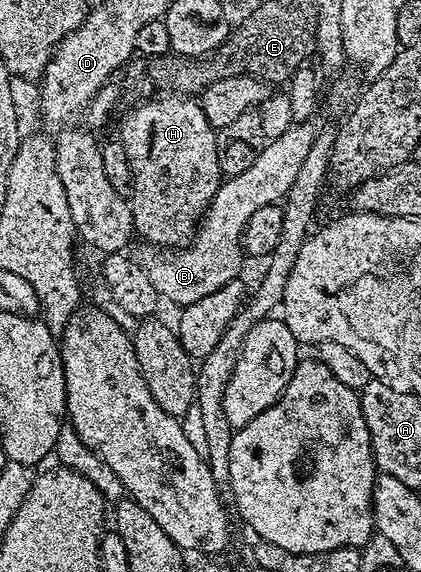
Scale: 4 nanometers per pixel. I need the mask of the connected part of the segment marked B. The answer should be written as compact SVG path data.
M309 122L294 124L279 138L268 141L249 169L243 170L243 174L238 176L228 177L222 183L221 189L206 208L191 243L180 250L165 250L157 254L153 264L148 265L148 270L151 282L155 282L158 297L165 299L166 296L176 306L184 306L199 302L199 298L207 298L207 294L215 294L215 290L227 282L238 279L247 222L251 214L259 210L259 206L285 200L291 184L298 176L299 166L311 148L315 135L312 126Z

